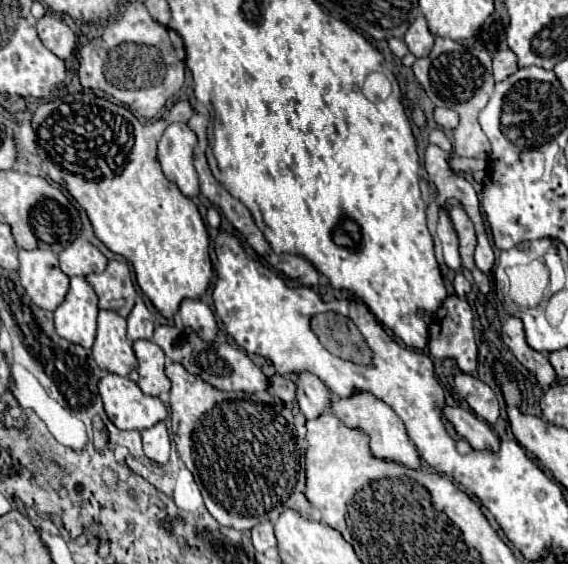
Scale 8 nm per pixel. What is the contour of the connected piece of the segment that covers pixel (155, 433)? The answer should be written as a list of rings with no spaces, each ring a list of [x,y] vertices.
[[[159,422],[153,428],[143,430],[141,436],[143,436],[143,450],[147,458],[151,458],[157,464],[167,464],[169,450],[171,450],[171,438],[167,432],[167,426]]]

